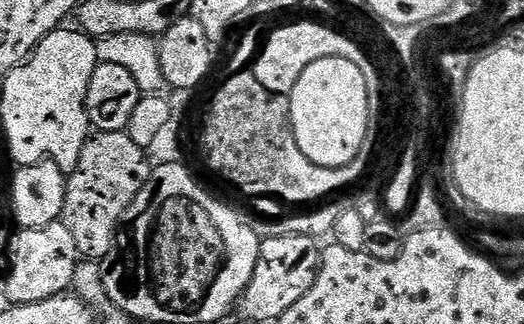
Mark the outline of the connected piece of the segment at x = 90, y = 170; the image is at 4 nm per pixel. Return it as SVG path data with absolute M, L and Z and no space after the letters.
M125 131L98 133L87 140L74 172L69 174L66 182L66 198L60 218L62 225L68 227L68 232L72 234L72 240L76 242L78 252L83 258L101 259L107 257L112 251L116 243L118 224L122 221L124 211L128 211L132 199L136 199L136 195L150 178L152 161L149 161L146 156L148 156L147 150L132 143L129 133Z

